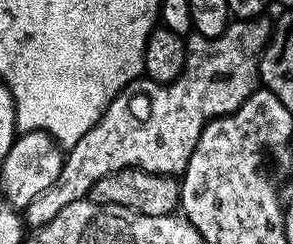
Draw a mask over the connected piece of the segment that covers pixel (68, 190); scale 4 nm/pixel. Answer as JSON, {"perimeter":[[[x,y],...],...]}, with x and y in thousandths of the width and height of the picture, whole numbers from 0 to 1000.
{"perimeter":[[[891,66],[881,74],[782,86],[771,131],[758,131],[758,148],[744,148],[741,156],[706,156],[686,139],[659,135],[635,172],[642,225],[635,230],[628,291],[621,291],[590,336],[563,344],[481,311],[430,361],[406,369],[389,393],[382,422],[362,443],[355,471],[341,480],[341,500],[321,508],[321,525],[307,525],[307,541],[294,541],[294,557],[280,557],[280,574],[266,574],[266,590],[229,602],[218,635],[218,668],[212,672],[212,705],[198,705],[198,738],[184,738],[184,754],[171,754],[171,770],[157,770],[140,795],[116,803],[116,820],[102,820],[102,836],[89,836],[75,848],[75,906],[85,930],[133,934],[171,918],[171,902],[184,902],[184,885],[198,885],[198,869],[212,869],[212,852],[225,852],[225,836],[290,824],[290,816],[311,799],[321,754],[334,754],[334,738],[348,738],[348,721],[375,721],[375,705],[403,705],[416,689],[464,680],[474,697],[495,697],[515,713],[567,713],[577,721],[625,717],[628,693],[642,684],[648,639],[662,623],[662,590],[676,590],[676,557],[689,557],[689,525],[696,512],[744,475],[771,475],[785,459],[799,459],[881,365],[881,340],[887,336],[887,221],[901,209],[901,189],[915,172],[915,152],[928,139],[932,115],[932,94],[925,86],[911,90],[908,78],[911,70]]]}

